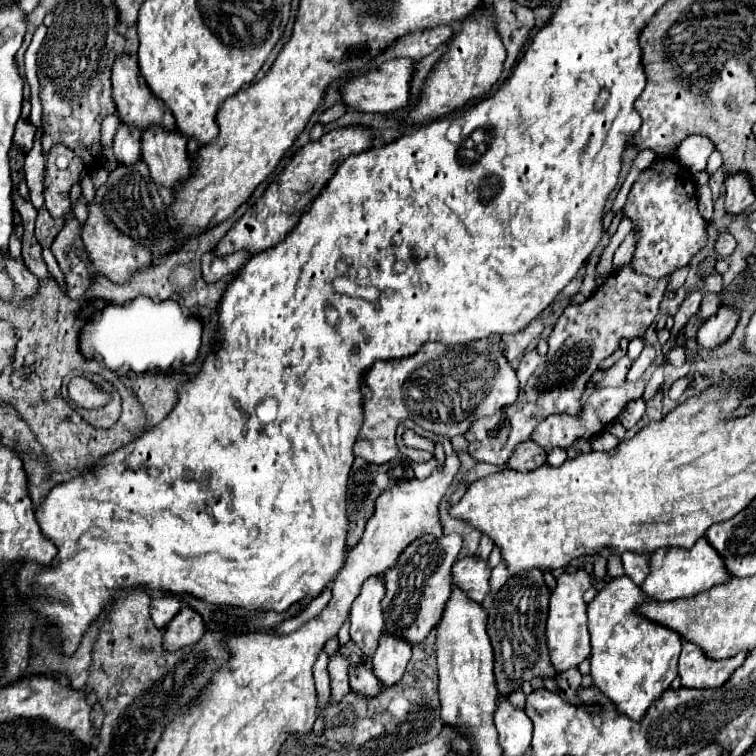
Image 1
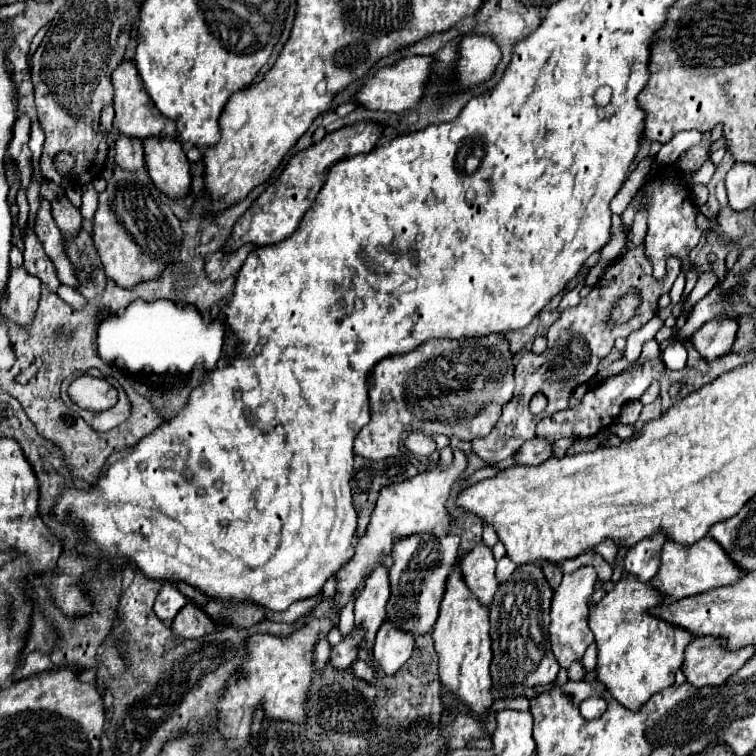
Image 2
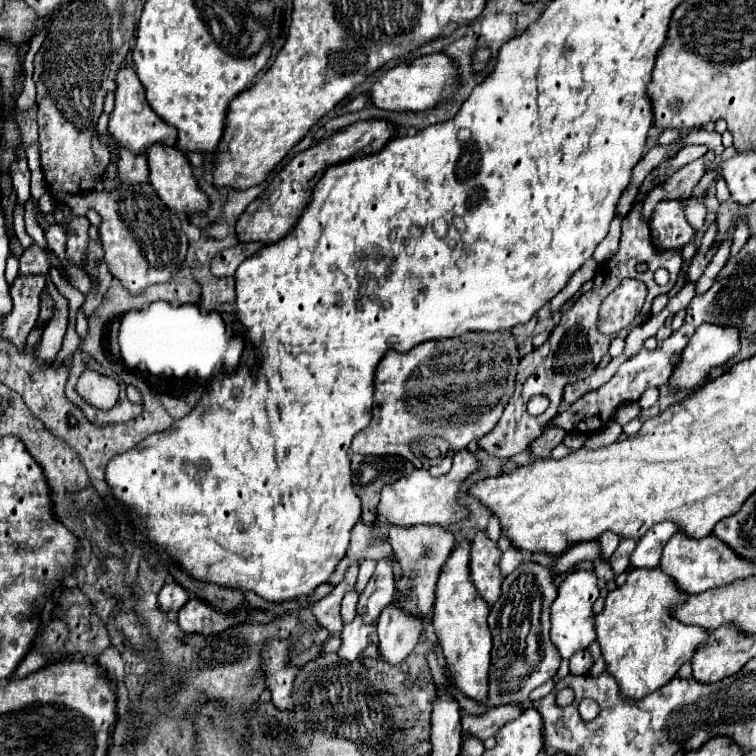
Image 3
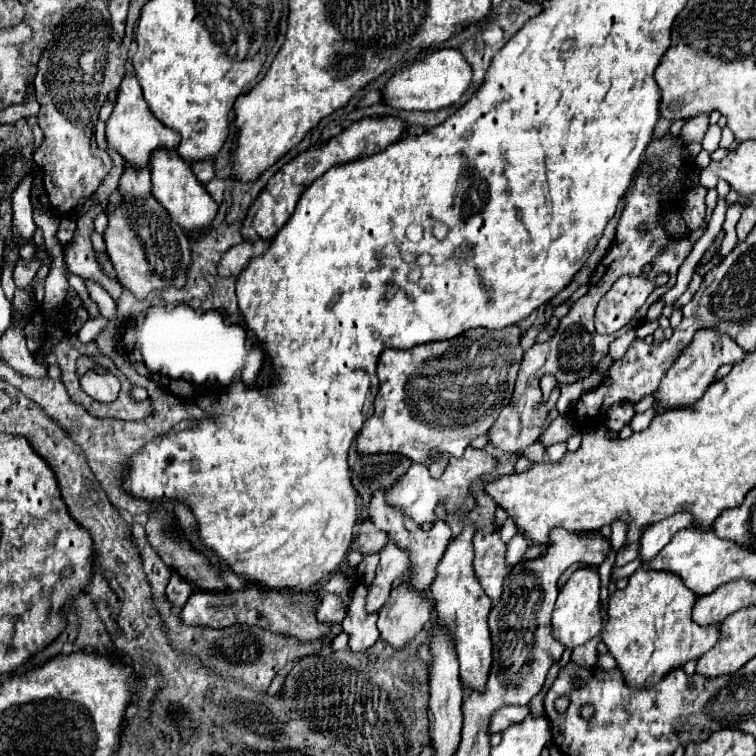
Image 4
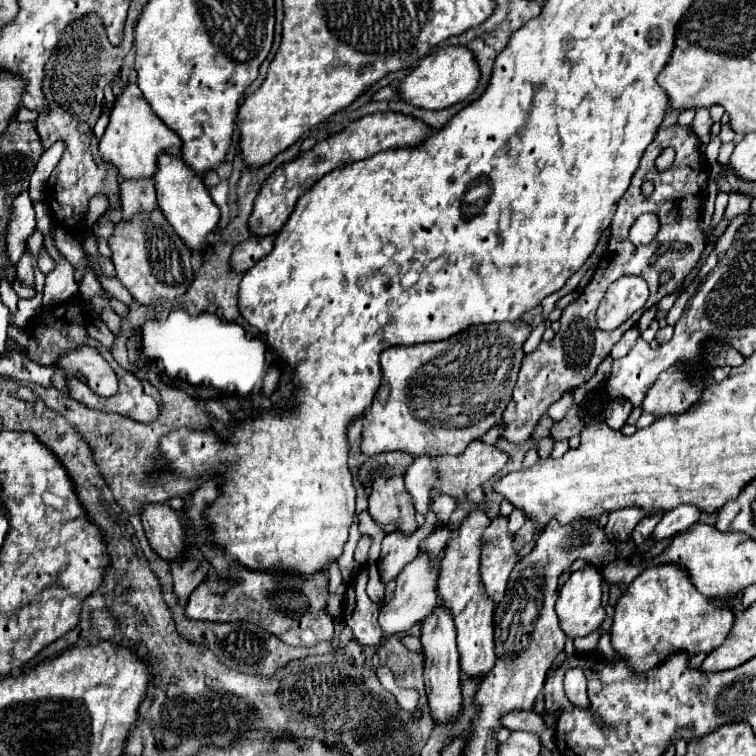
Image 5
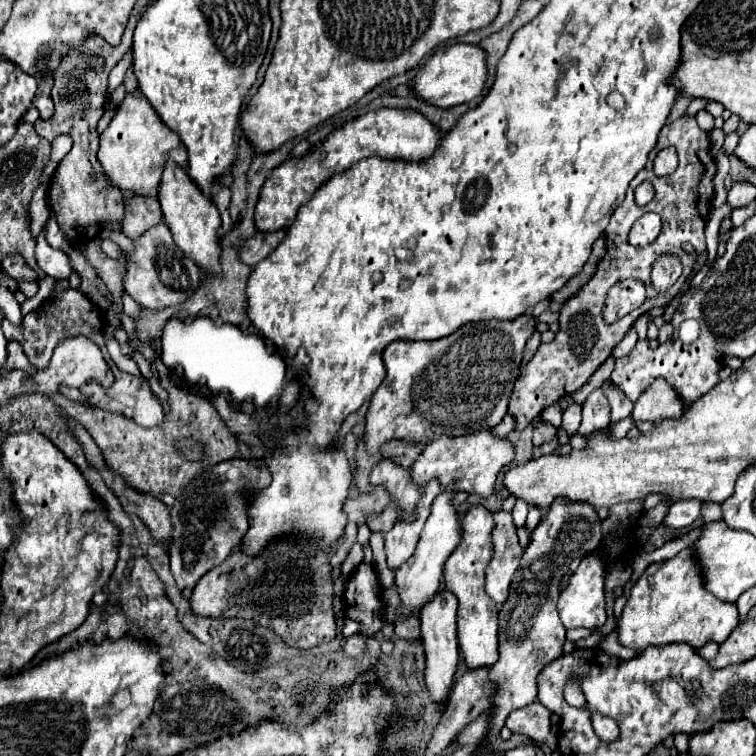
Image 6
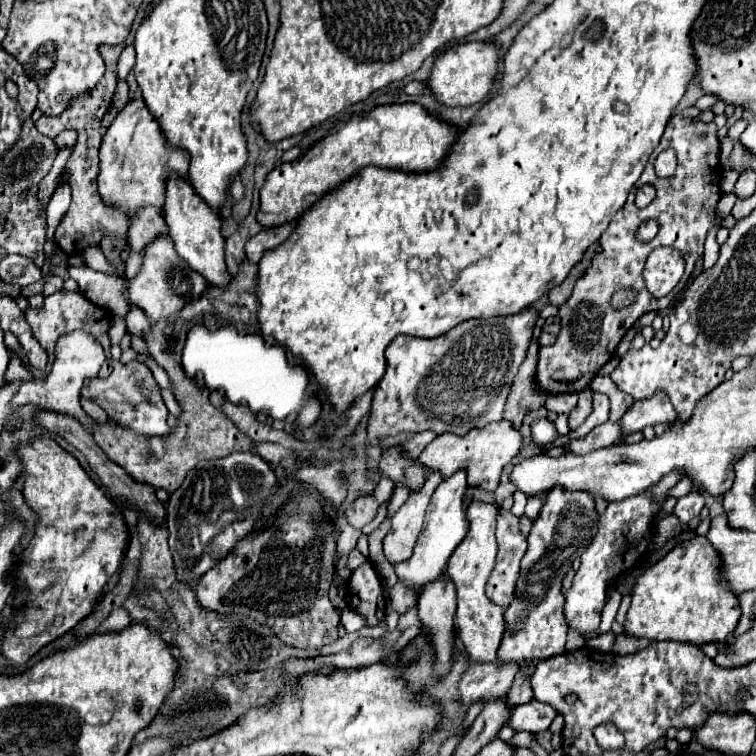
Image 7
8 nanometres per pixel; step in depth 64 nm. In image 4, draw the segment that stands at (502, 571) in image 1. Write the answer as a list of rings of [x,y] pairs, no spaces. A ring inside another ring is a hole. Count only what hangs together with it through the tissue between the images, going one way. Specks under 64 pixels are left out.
[[[520,530],[520,532],[508,542],[508,562],[510,562],[510,566],[514,566],[514,564],[518,564],[518,562],[522,560],[526,548],[528,548],[528,538],[526,538],[526,534]]]

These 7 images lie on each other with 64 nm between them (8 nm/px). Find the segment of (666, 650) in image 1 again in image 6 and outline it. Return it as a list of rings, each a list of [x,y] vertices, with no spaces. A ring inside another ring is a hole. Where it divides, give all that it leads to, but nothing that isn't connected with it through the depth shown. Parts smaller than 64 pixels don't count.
[[[688,546],[672,560],[650,564],[636,580],[630,592],[630,600],[620,614],[618,634],[624,646],[636,650],[644,650],[646,646],[660,646],[664,642],[684,642],[698,650],[710,640],[722,644],[738,622],[740,616],[736,604],[716,598],[706,588],[700,562],[694,554],[694,548]]]

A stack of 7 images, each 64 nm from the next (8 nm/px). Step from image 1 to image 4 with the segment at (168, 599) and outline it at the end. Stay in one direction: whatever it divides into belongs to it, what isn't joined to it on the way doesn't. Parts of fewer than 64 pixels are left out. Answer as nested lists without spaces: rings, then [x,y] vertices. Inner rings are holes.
[[[172,572],[172,578],[170,578],[170,584],[166,588],[166,594],[168,598],[172,600],[172,604],[176,608],[182,608],[188,600],[188,596],[194,592],[194,584],[184,580],[182,576],[178,576],[178,572]]]

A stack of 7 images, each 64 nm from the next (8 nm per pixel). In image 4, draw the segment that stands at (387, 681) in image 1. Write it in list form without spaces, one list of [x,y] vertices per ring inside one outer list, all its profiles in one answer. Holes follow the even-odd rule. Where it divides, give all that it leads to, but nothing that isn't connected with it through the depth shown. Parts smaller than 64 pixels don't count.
[[[406,574],[400,586],[390,592],[388,602],[378,612],[380,636],[384,642],[396,648],[402,648],[410,640],[414,640],[414,636],[432,618],[434,610],[428,592],[416,590],[414,584],[408,584],[408,580],[412,580],[410,574]]]

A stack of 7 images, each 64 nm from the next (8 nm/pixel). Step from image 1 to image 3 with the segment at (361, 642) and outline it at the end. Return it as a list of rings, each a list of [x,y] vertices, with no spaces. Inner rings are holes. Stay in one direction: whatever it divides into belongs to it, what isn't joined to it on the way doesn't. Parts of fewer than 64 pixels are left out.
[[[388,556],[382,558],[374,572],[374,582],[370,582],[358,600],[358,612],[364,616],[364,622],[376,622],[380,610],[394,600],[394,566],[398,558]]]

